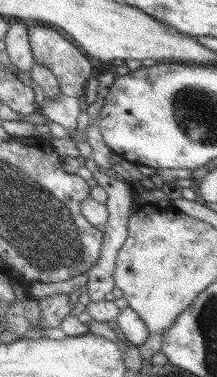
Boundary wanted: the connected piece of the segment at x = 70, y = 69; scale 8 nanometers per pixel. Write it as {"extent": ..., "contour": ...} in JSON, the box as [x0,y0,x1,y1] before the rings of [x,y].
{"extent":[28,25,93,99],"contour":[[[29,25],[28,37],[34,63],[41,64],[43,68],[47,68],[54,74],[63,95],[83,99],[88,81],[93,74],[93,66],[91,66],[91,62],[87,60],[85,54],[81,54],[81,50],[77,46],[73,46],[67,38],[64,38],[59,32],[52,30],[50,27]]]}

